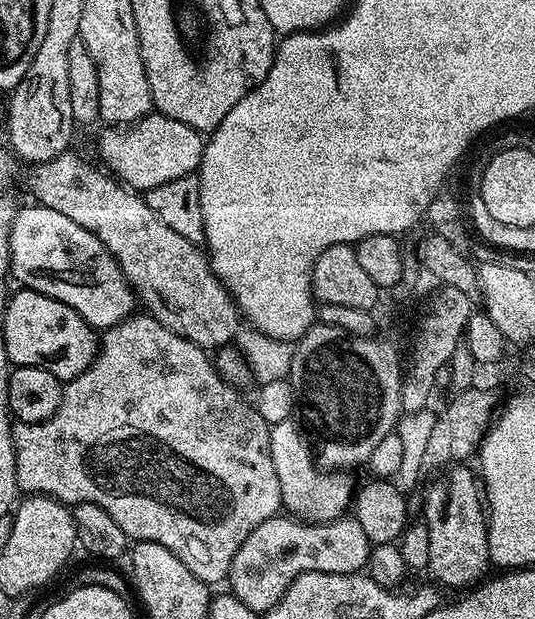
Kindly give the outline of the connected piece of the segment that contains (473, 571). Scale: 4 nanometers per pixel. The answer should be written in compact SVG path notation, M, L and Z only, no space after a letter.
M459 463L453 464L449 468L445 468L441 470L433 478L435 480L431 483L430 486L426 489L426 506L423 507L422 513L424 516L424 524L428 527L428 563L426 564L426 569L428 573L431 573L432 576L435 577L433 580L437 582L439 586L447 585L450 589L462 589L458 591L466 591L469 590L471 587L477 586L479 582L483 580L487 576L486 568L491 568L492 562L490 560L490 544L488 543L488 535L486 534L486 527L488 524L488 513L487 510L484 508L484 497L483 494L480 492L480 485L479 482L476 480L476 473L469 469L469 464L466 463Z

